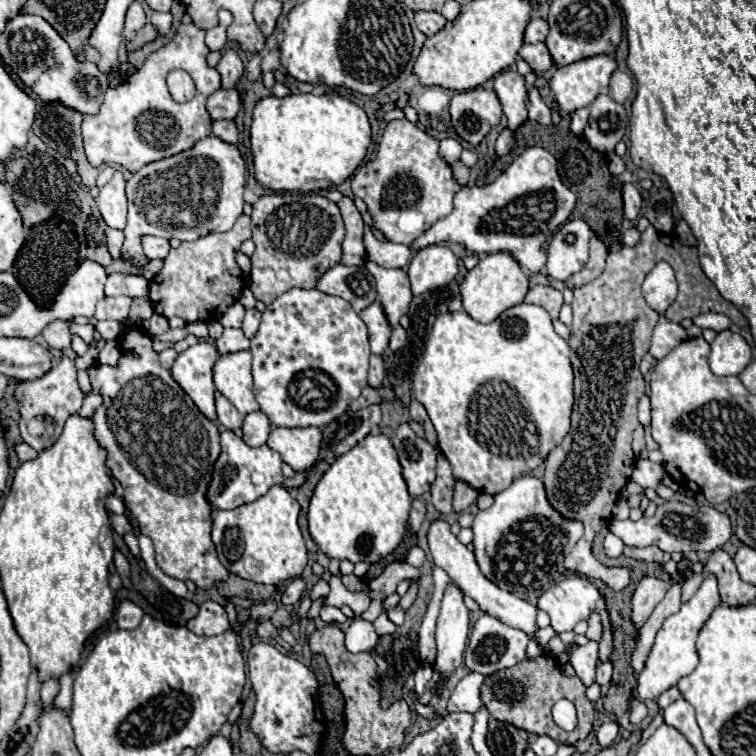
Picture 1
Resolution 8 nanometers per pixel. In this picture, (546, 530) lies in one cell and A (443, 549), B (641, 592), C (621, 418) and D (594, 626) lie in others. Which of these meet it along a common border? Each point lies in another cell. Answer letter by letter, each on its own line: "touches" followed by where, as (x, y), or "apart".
A: touches (509, 591)
B: apart
C: touches (563, 514)
D: apart

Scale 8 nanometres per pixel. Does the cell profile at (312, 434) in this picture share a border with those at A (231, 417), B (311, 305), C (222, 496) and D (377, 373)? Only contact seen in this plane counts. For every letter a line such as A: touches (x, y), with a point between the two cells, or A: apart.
A: apart
B: touches (298, 427)
C: touches (275, 452)
D: apart

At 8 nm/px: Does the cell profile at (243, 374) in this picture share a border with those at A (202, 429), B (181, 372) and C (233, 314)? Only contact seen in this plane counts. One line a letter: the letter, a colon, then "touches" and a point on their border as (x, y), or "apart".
A: apart
B: touches (212, 373)
C: apart

